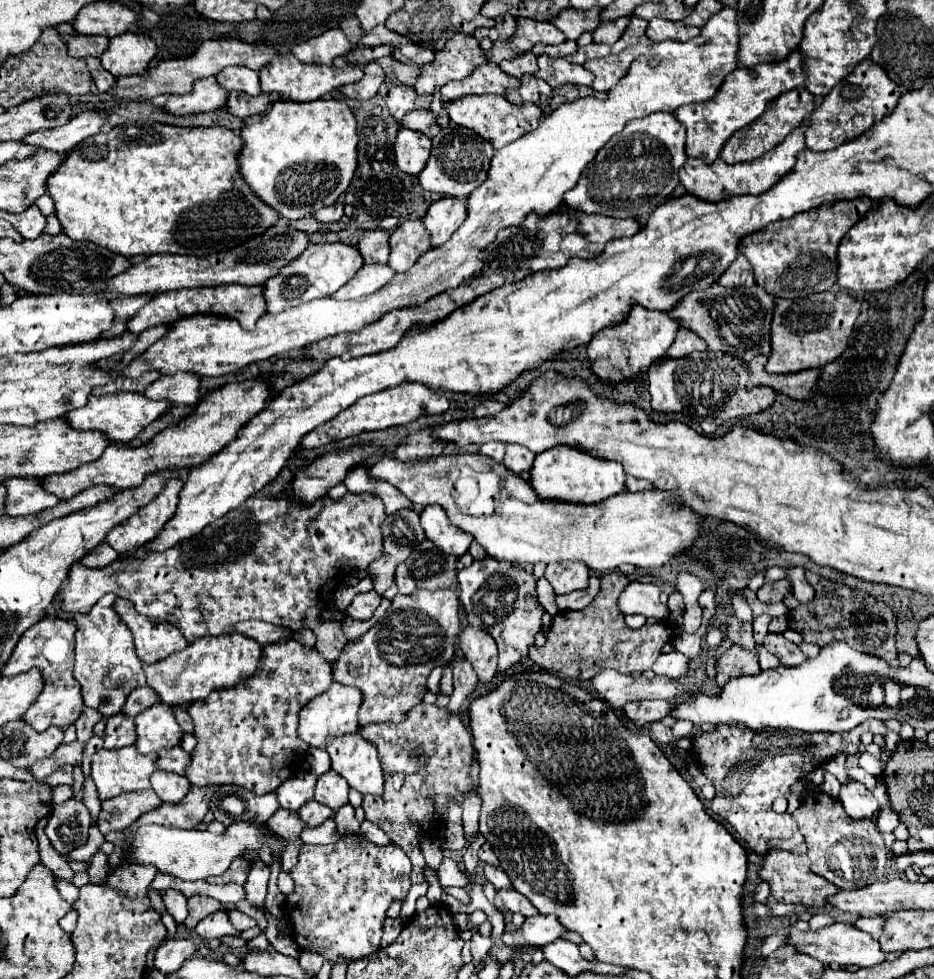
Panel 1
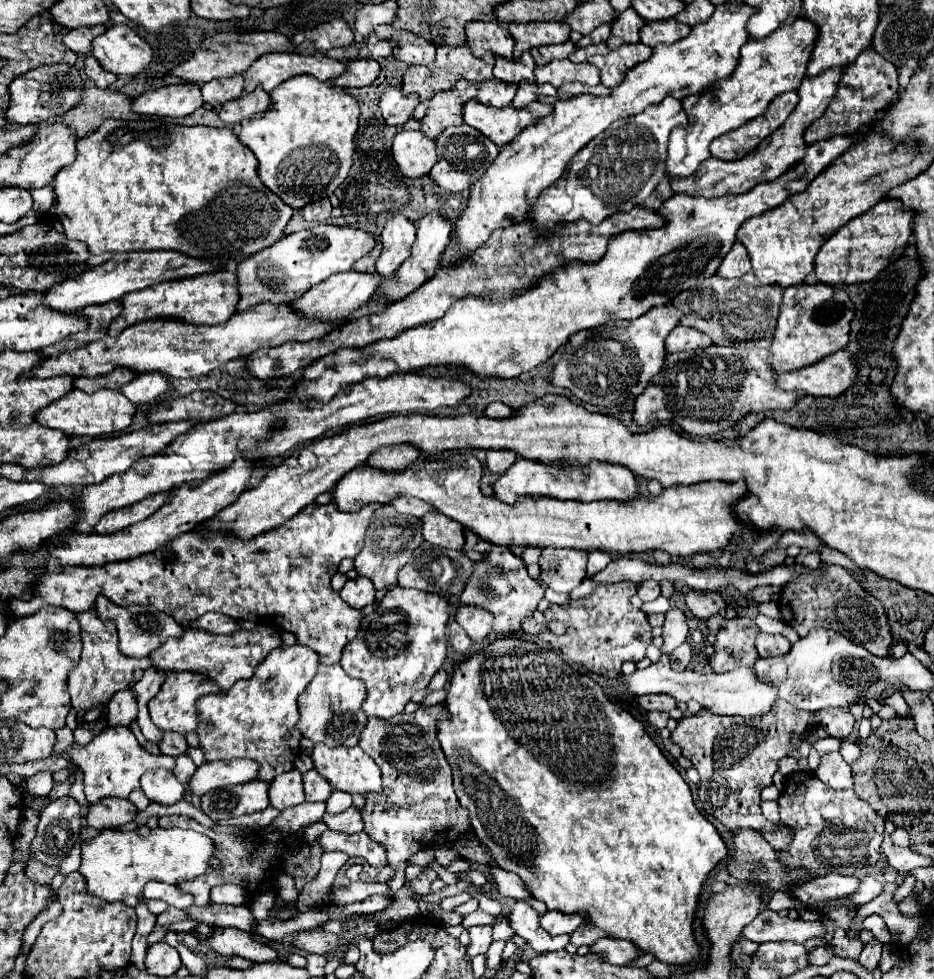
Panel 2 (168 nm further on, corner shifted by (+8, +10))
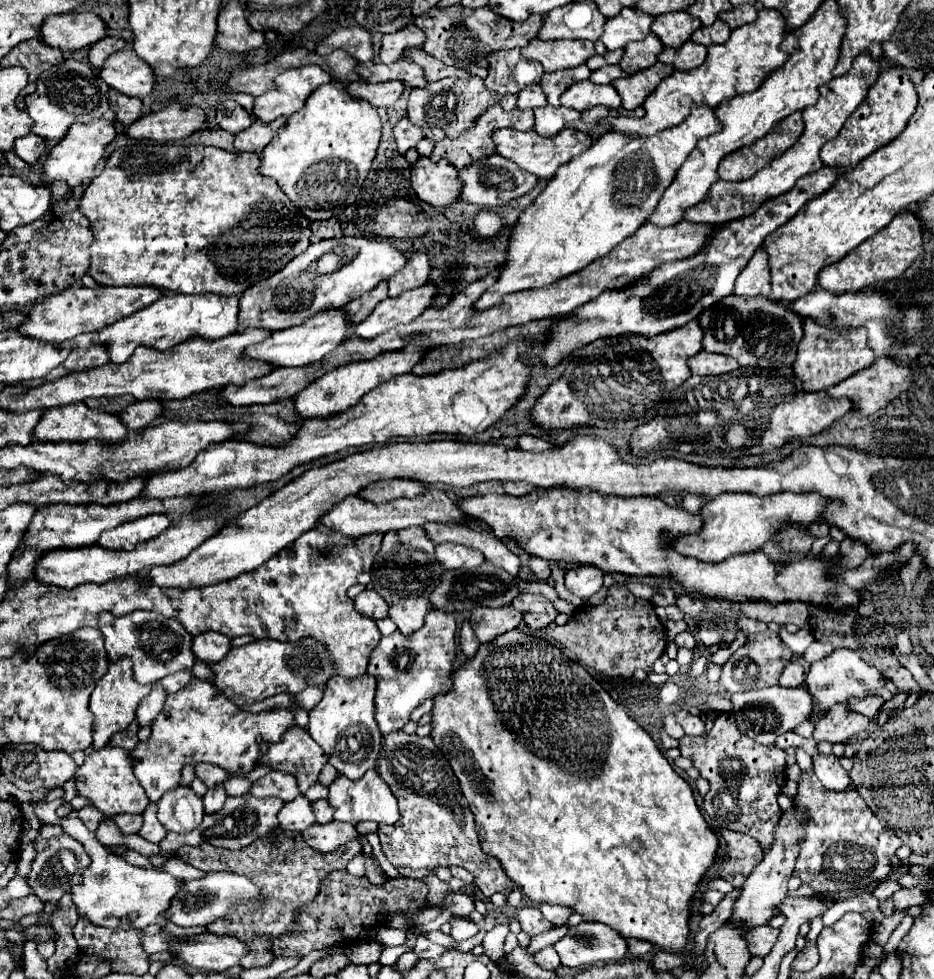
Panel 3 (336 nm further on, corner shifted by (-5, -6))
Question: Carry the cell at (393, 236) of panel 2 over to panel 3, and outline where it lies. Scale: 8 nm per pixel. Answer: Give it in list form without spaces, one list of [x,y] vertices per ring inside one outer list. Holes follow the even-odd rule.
[[[424,252],[412,254],[408,258],[408,264],[388,280],[388,296],[400,296],[406,290],[414,290],[420,288],[428,282],[430,278],[430,264],[428,264],[428,256]]]

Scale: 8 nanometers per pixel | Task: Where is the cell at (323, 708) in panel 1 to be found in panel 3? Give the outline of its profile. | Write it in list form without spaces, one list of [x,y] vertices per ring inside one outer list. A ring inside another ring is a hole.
[[[368,674],[348,680],[346,676],[334,676],[324,688],[322,700],[308,712],[308,732],[330,754],[330,764],[350,780],[358,780],[366,770],[374,768],[382,750],[382,734],[374,720],[374,692],[376,680]]]

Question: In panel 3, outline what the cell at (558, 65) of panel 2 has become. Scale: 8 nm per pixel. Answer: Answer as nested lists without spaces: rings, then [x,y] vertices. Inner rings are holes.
[[[582,80],[582,82],[572,84],[562,94],[562,106],[574,108],[578,112],[594,108],[598,104],[604,104],[610,108],[620,108],[620,96],[612,84],[610,86],[598,86],[598,84],[592,84],[590,80]]]

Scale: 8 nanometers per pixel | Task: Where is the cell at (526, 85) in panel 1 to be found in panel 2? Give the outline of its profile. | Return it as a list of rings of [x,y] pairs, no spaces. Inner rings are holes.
[[[523,82],[523,84],[519,84],[519,90],[517,90],[517,94],[515,94],[515,98],[513,98],[511,104],[515,108],[525,108],[533,100],[537,100],[537,84]]]

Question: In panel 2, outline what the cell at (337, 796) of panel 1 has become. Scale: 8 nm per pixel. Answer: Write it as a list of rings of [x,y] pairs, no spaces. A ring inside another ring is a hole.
[[[315,770],[303,774],[303,784],[305,784],[307,802],[325,802],[333,792],[331,784],[327,784],[327,780],[323,780],[323,776],[319,776],[319,772]]]

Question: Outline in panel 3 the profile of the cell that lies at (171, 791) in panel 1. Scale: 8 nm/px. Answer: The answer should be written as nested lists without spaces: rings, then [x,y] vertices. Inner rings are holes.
[[[178,786],[172,792],[166,792],[158,802],[158,820],[170,832],[186,834],[200,826],[204,818],[202,798],[194,794],[192,788]]]

